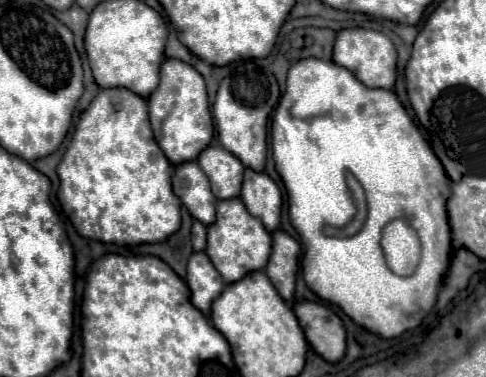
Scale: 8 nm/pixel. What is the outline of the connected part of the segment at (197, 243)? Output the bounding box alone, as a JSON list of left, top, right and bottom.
[191,222,207,250]

